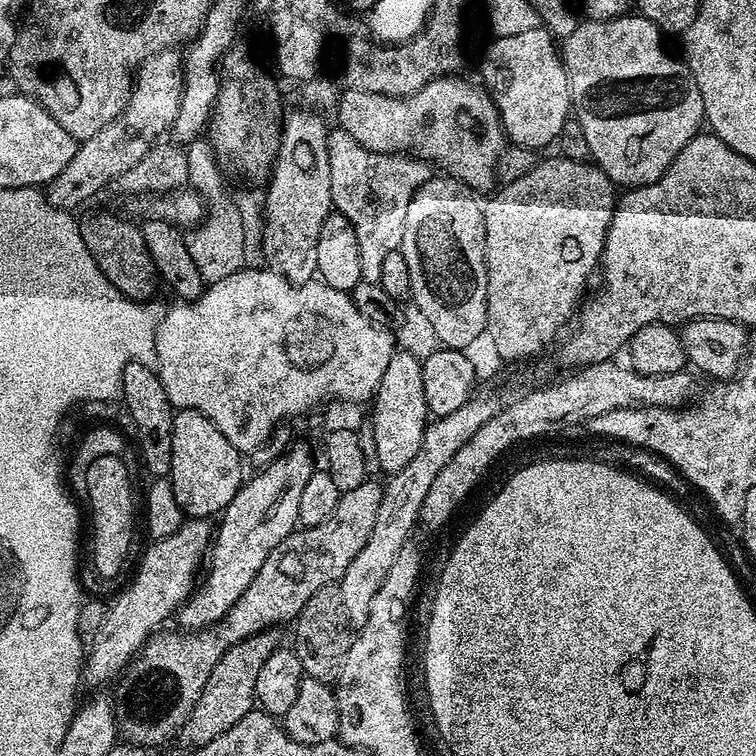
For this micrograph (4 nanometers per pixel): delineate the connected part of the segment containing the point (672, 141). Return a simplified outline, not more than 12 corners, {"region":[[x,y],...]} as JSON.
{"region":[[639,14],[562,40],[571,111],[616,186],[652,184],[705,123]]}

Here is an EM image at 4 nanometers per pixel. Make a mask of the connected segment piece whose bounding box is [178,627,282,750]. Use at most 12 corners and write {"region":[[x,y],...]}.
{"region":[[275,627],[218,658],[178,733],[188,750],[214,742],[256,704]]}

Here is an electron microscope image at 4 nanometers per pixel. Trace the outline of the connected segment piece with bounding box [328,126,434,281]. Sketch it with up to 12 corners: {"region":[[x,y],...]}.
{"region":[[328,133],[332,207],[358,240],[361,279],[400,251],[427,160]]}

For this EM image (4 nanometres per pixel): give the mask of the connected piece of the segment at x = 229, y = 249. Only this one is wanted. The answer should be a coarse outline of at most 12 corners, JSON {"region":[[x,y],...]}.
{"region":[[212,145],[184,153],[187,187],[216,200],[187,233],[204,281],[245,267],[244,216],[224,196]]}

